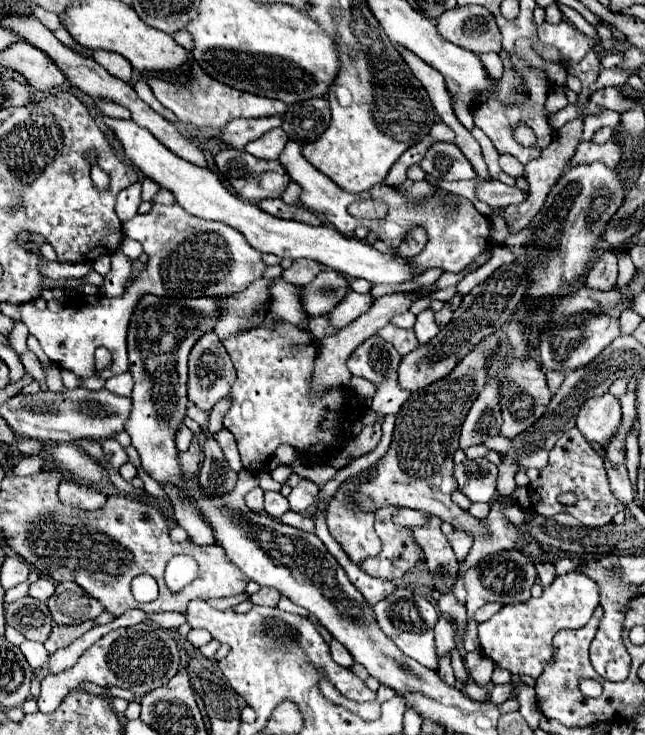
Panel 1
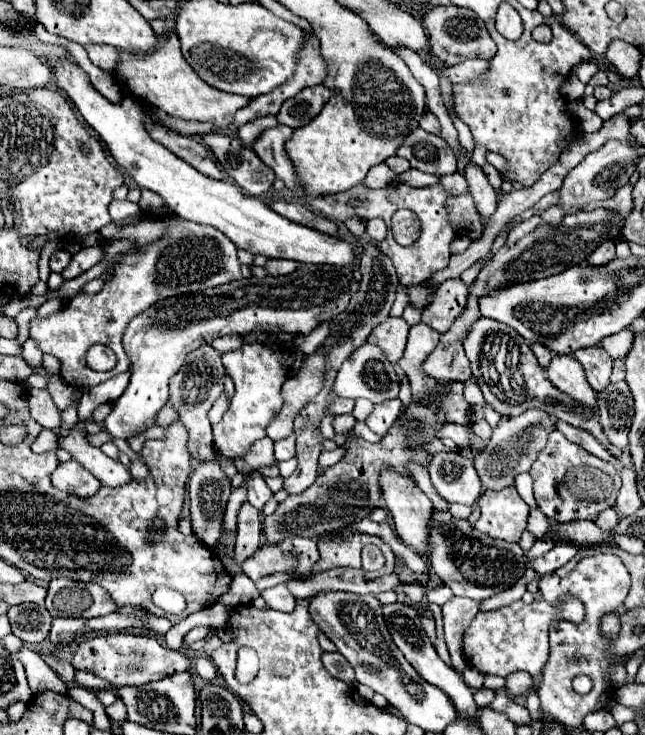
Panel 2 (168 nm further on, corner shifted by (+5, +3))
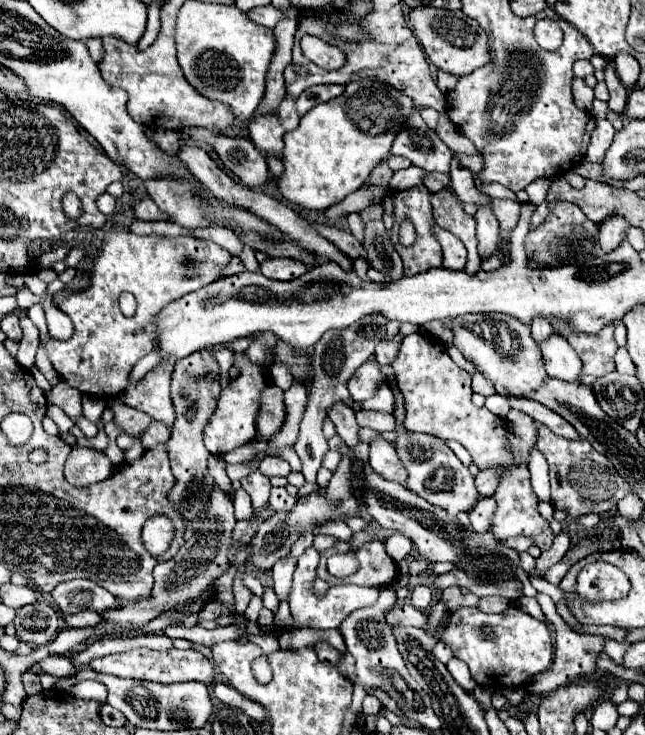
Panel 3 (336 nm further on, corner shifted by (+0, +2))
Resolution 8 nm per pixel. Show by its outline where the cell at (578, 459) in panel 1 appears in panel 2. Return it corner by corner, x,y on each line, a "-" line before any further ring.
560,431
550,433
550,441
532,465
530,475
534,479
536,503
540,511
552,521
566,523
574,519
596,519
596,515
602,513
606,507
616,505
620,489
618,471
610,463
592,457
580,445
568,441

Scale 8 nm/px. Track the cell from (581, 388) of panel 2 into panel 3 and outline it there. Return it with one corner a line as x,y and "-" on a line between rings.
551,334
545,342
539,344
539,348
541,348
545,370
549,376
561,378
567,382
579,380
581,358
577,356
577,352
571,348
571,344
563,336

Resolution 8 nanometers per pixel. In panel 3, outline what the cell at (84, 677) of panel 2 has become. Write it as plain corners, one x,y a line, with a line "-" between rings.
47,656
37,664
37,670
47,672
51,676
71,676
75,674
75,666
67,656

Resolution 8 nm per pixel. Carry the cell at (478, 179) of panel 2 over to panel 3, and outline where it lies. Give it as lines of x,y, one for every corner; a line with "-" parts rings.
481,206
475,214
477,220
477,252
481,256
481,260
493,256
499,250
499,238
501,238
501,230
499,230
499,222
493,216
489,206

